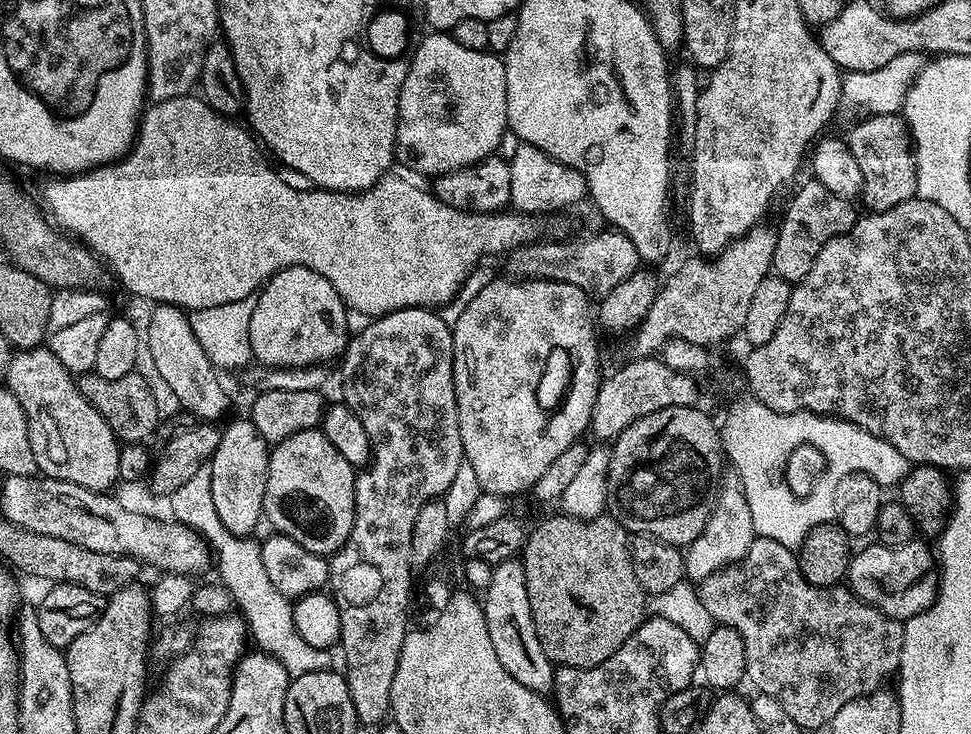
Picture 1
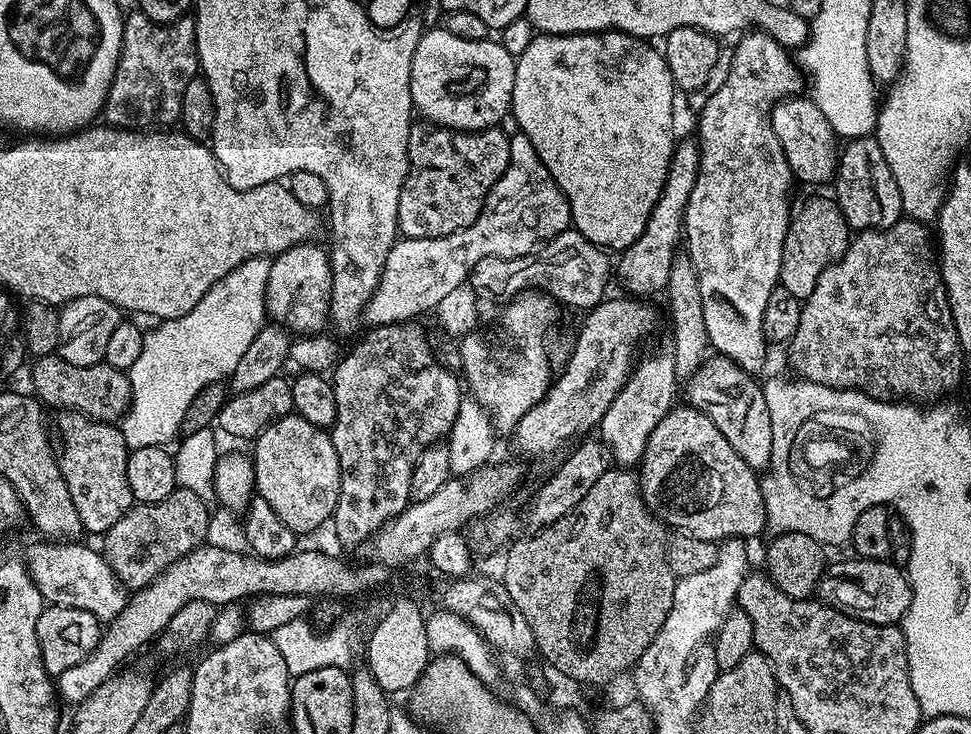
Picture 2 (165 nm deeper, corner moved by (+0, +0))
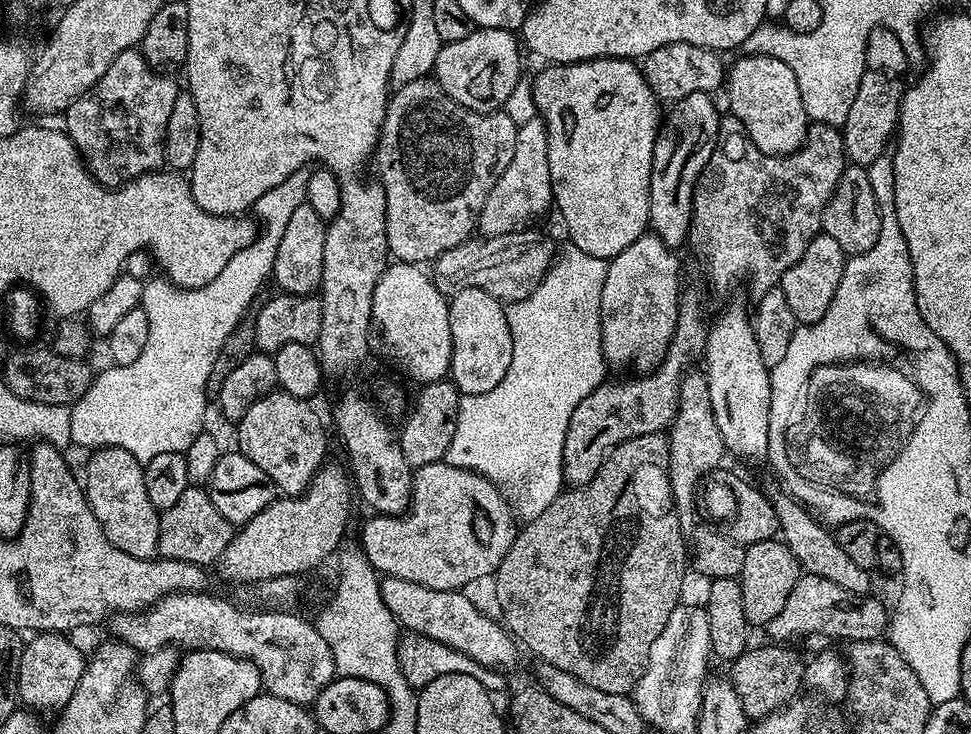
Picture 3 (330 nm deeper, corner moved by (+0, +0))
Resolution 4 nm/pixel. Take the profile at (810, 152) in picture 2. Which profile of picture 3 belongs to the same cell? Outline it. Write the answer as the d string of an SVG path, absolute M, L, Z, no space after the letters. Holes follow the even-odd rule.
M741 55L736 65L731 65L726 76L728 104L740 119L739 127L758 150L771 156L789 156L804 145L810 121L806 106L802 104L802 90L798 90L798 78L786 62L769 56Z

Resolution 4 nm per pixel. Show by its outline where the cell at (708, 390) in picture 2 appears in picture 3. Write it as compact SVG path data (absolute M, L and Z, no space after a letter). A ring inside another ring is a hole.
M795 496L771 497L774 506L774 514L778 518L778 532L784 545L792 551L794 558L799 562L801 569L809 576L826 578L830 582L842 586L842 590L851 592L867 593L872 584L869 569L858 566L838 546L835 535L805 505L801 504Z

